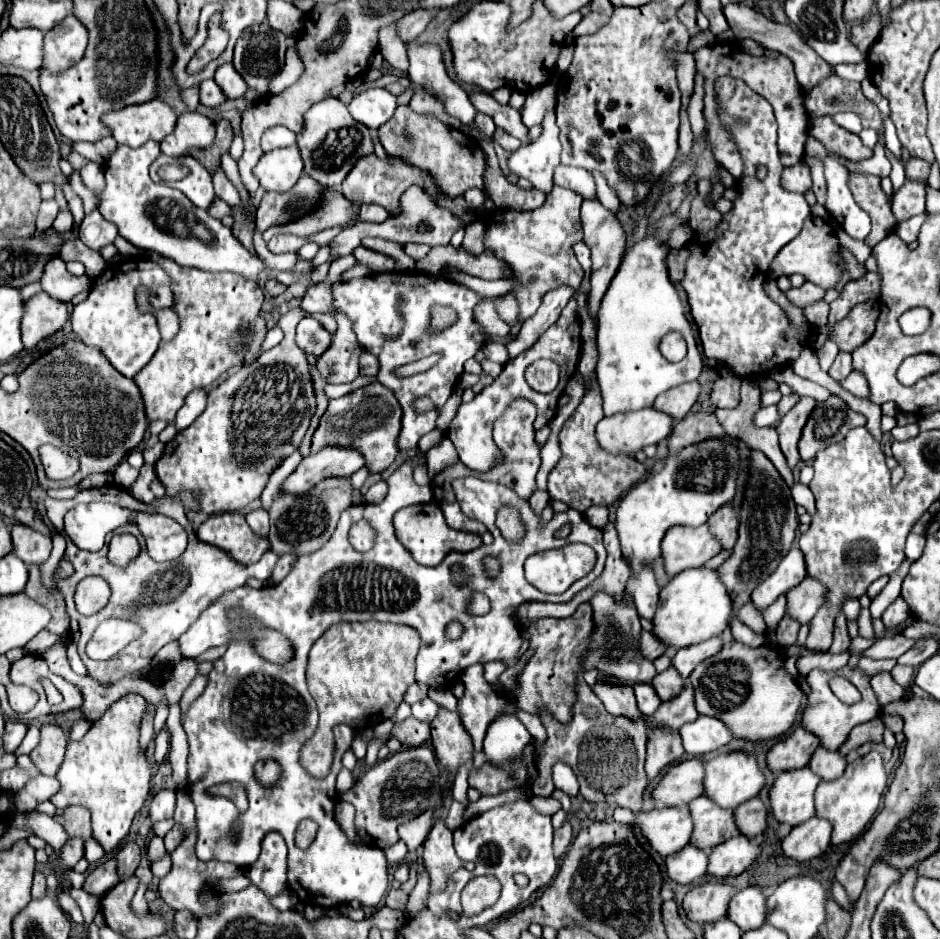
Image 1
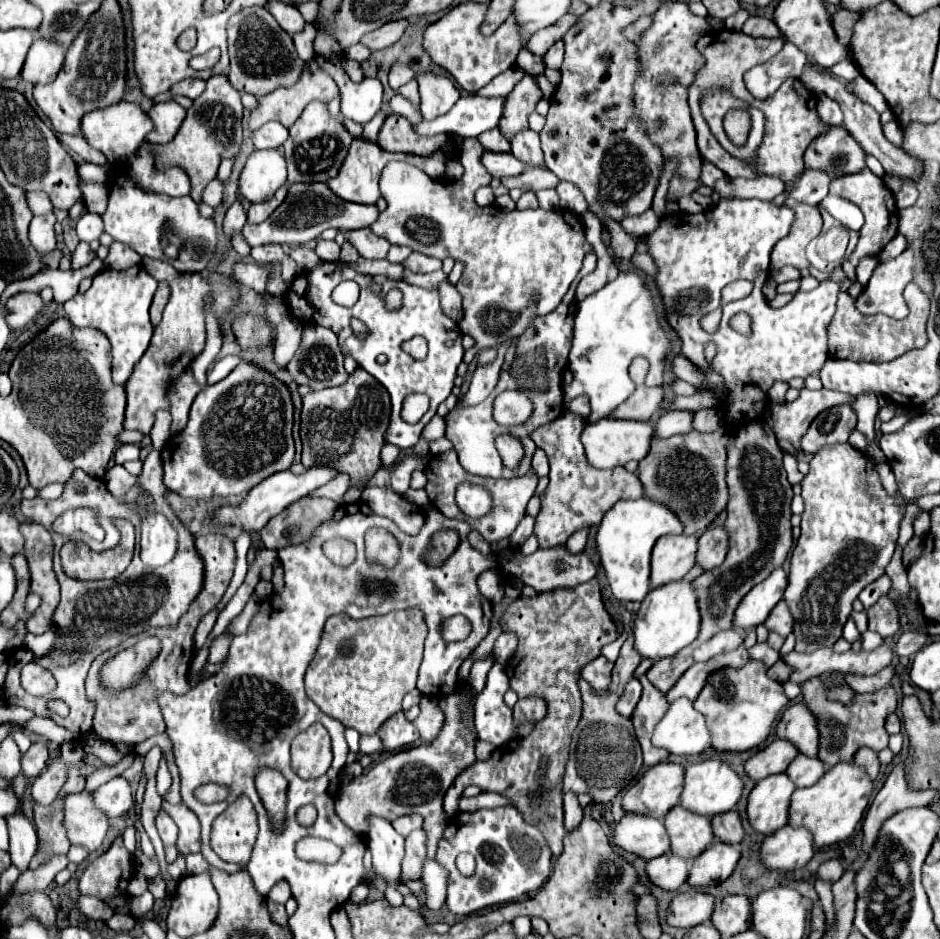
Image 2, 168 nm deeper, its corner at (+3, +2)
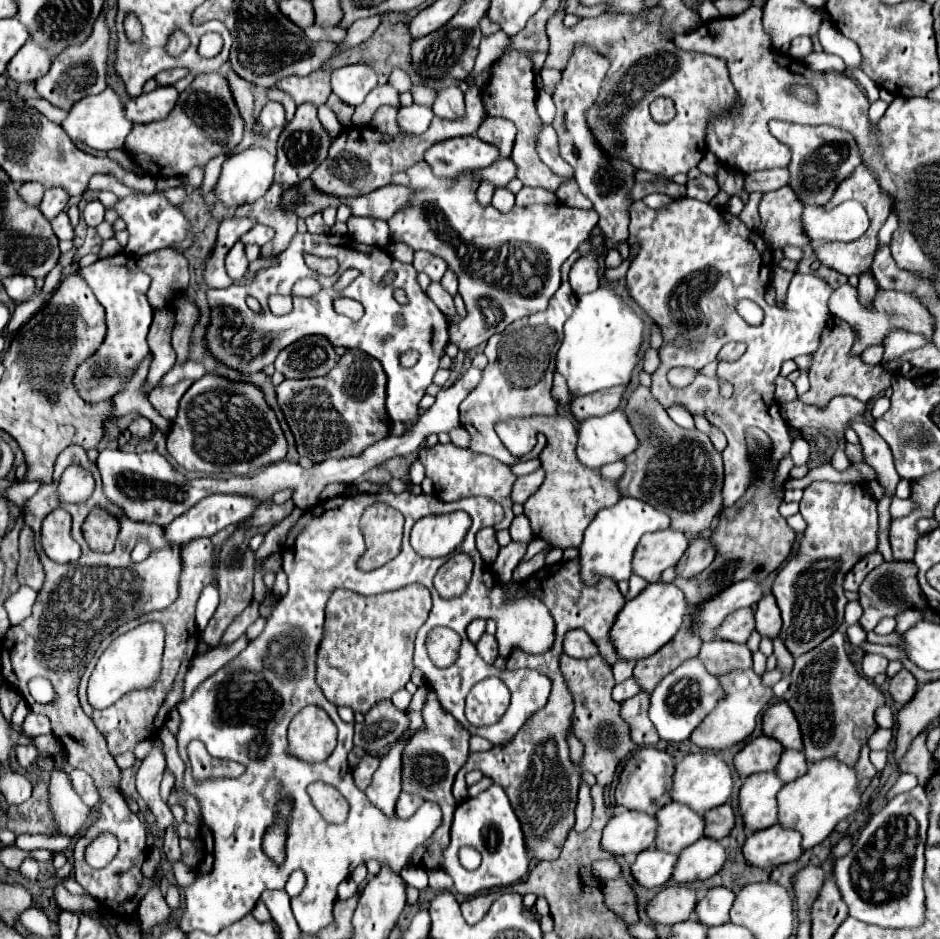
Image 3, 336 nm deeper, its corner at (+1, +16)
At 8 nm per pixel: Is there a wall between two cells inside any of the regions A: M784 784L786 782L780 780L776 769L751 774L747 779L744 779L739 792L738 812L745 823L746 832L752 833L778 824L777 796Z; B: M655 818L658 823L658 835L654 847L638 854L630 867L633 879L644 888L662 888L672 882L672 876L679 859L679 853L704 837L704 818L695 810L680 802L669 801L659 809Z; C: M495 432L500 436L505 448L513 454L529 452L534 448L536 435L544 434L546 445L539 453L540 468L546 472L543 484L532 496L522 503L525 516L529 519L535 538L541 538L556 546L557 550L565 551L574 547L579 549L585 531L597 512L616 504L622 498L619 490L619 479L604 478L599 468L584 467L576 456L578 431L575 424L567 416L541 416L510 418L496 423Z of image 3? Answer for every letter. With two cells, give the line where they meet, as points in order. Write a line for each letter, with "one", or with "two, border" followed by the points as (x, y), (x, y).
A: one
B: two, border (653, 847), (659, 847), (677, 855)
C: one

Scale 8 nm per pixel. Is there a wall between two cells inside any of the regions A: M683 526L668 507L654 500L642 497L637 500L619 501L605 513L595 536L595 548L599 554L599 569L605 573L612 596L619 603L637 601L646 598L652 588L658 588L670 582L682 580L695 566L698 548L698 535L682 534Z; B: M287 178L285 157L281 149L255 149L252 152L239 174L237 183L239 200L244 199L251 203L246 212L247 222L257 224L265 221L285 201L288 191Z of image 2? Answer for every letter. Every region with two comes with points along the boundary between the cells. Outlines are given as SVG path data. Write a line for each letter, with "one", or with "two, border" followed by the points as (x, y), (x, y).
A: two, border (681, 533), (662, 535), (652, 546), (648, 576), (648, 582), (652, 587)
B: two, border (286, 184), (268, 199), (251, 203)

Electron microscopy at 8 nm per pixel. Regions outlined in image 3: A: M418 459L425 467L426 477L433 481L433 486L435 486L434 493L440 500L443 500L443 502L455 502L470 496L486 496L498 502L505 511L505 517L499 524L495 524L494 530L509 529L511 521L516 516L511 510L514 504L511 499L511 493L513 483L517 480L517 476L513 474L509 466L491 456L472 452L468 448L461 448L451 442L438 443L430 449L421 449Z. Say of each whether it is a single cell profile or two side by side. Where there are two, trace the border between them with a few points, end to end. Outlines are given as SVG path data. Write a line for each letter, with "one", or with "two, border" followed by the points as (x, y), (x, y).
A: one

